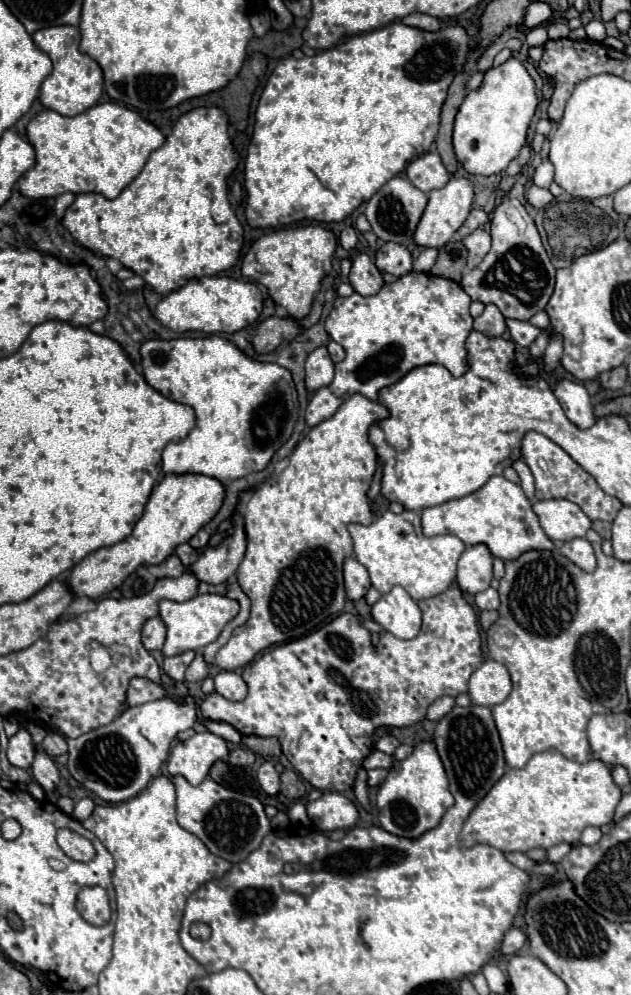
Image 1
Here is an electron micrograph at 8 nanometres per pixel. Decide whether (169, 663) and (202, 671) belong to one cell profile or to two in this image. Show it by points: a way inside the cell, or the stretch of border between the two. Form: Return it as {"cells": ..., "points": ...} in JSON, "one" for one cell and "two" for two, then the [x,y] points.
{"cells":"two","points":[[185,681],[186,670],[188,669],[188,666],[194,661],[194,658],[196,658],[197,653]]}

